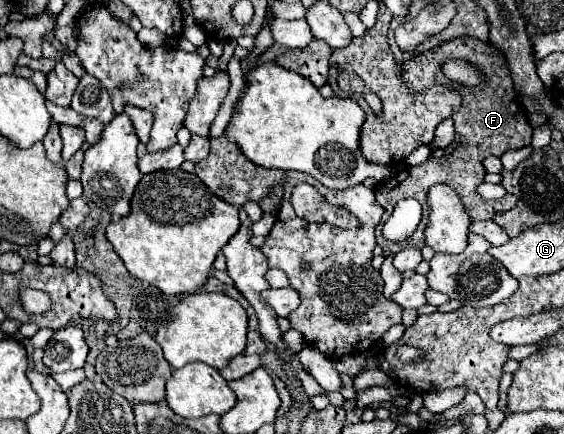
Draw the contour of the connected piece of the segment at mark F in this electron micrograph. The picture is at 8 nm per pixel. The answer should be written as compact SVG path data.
M454 38L454 40L442 42L440 46L416 56L414 60L402 62L402 66L400 66L402 82L408 86L408 90L412 94L424 92L424 90L432 88L434 84L452 88L454 84L450 84L446 80L446 76L442 76L442 72L440 72L442 60L448 60L448 58L466 58L466 60L478 64L482 68L482 72L486 74L486 84L482 84L482 88L462 88L462 92L458 92L462 96L462 106L452 114L452 120L456 126L456 138L450 146L434 150L428 162L424 162L420 166L408 166L404 170L400 170L398 174L394 174L390 180L380 182L376 186L376 200L384 208L384 216L382 216L380 224L376 226L376 240L380 246L388 242L382 236L382 226L388 220L388 216L392 214L396 202L402 198L416 198L422 204L422 220L420 220L416 232L412 234L410 242L418 248L424 246L422 232L428 226L428 218L430 218L430 208L427 204L428 190L434 184L446 184L446 186L454 188L462 200L462 206L466 208L466 212L470 214L472 220L488 220L488 218L492 218L494 212L505 212L516 204L516 196L510 193L499 200L488 202L488 200L482 200L480 194L476 192L476 188L484 182L486 170L482 166L482 160L486 156L502 156L506 150L522 148L522 146L530 144L530 140L532 140L532 126L528 124L528 116L526 116L526 112L522 112L518 94L512 88L508 64L506 64L504 56L492 48L490 42L476 40L476 38Z

